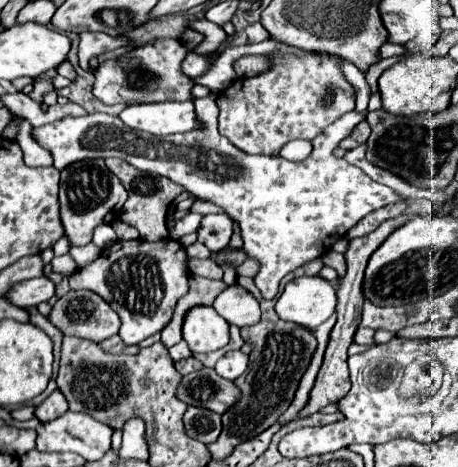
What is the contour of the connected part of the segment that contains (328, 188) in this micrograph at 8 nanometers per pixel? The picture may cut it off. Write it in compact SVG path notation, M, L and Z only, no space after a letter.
M213 95L195 99L195 113L201 129L169 137L133 131L123 125L119 117L105 113L65 117L51 125L35 127L33 135L51 151L57 169L65 169L67 165L85 159L119 157L141 171L169 177L191 195L225 209L225 213L241 225L243 251L247 257L255 257L261 263L253 281L265 299L277 295L279 283L287 273L327 253L331 245L345 237L345 233L367 213L401 199L393 189L371 181L359 167L333 155L337 143L365 119L365 113L351 111L329 125L313 139L313 153L299 163L283 157L249 155L233 147L231 141L217 131L219 109Z

